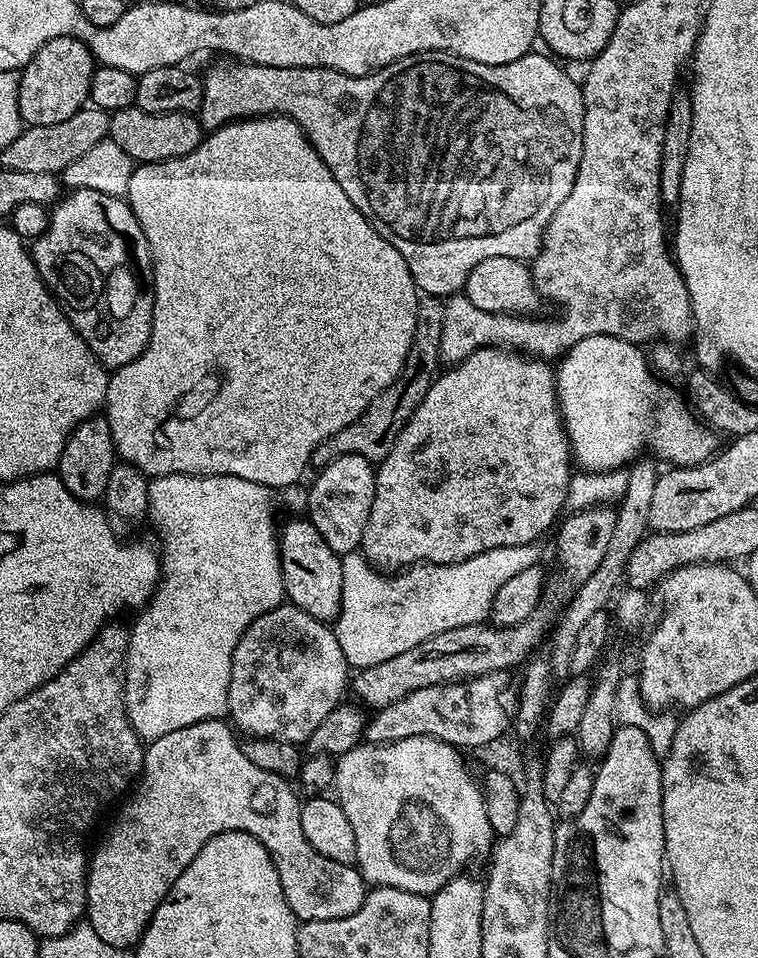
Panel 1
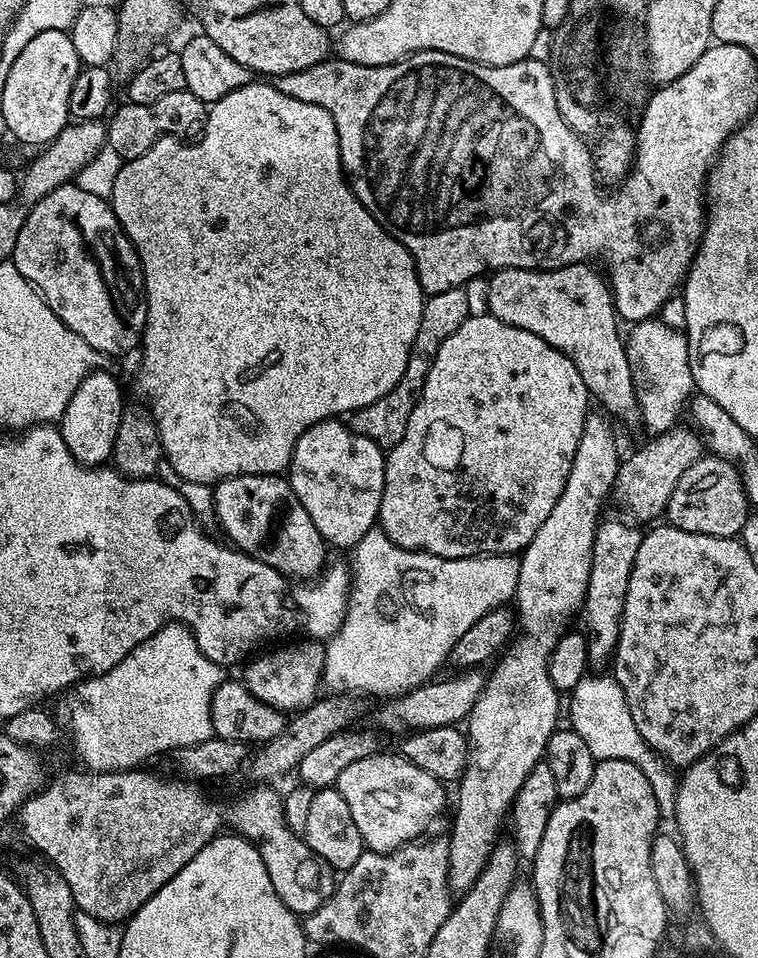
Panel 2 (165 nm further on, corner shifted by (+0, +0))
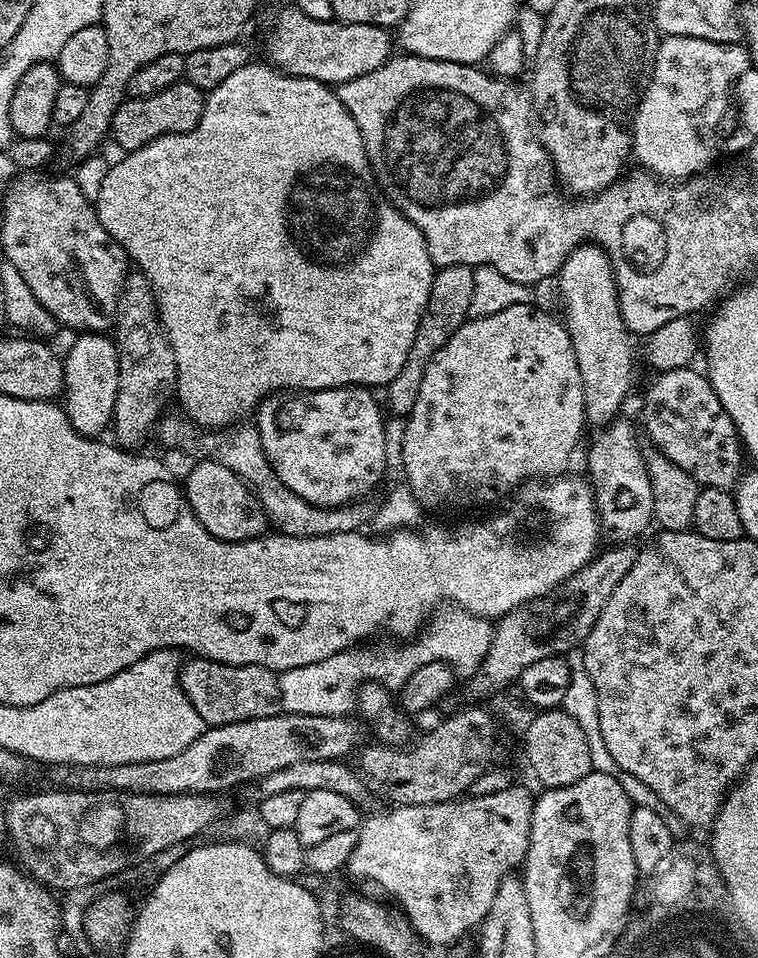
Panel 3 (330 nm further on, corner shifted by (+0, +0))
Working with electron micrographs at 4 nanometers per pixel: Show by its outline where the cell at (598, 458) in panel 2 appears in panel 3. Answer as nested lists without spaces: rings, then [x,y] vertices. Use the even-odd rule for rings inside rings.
[[[582,244],[564,260],[559,280],[560,300],[564,303],[562,323],[570,334],[574,358],[578,358],[578,374],[582,374],[585,421],[595,426],[610,424],[621,415],[620,407],[632,388],[633,340],[626,322],[622,322],[612,263],[595,244]]]

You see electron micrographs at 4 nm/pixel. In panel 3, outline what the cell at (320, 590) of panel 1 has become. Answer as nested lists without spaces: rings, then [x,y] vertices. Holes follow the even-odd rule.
[[[204,458],[199,462],[201,464],[194,465],[189,470],[188,477],[182,480],[184,497],[188,500],[190,510],[194,510],[198,522],[202,522],[202,526],[206,526],[206,530],[210,530],[210,534],[214,534],[214,538],[219,540],[254,540],[265,535],[270,528],[268,515],[264,513],[264,507],[255,494],[240,481],[238,474],[234,474],[234,470],[226,470],[226,466],[211,458]]]

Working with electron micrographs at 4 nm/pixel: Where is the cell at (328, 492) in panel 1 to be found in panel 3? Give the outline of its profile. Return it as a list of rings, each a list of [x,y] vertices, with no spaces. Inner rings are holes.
[[[359,386],[323,388],[306,392],[304,416],[294,432],[278,436],[272,426],[272,408],[258,406],[254,423],[262,444],[276,448],[280,460],[268,460],[270,466],[307,504],[317,508],[337,508],[343,504],[360,502],[379,480],[385,479],[385,413],[369,389]],[[380,408],[381,412],[380,413]]]

